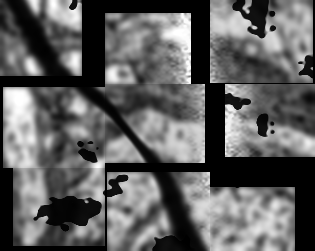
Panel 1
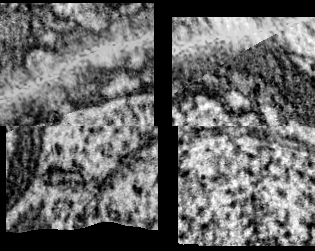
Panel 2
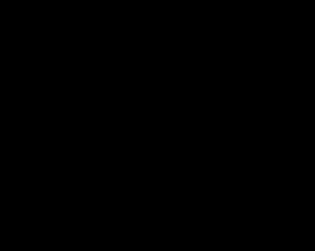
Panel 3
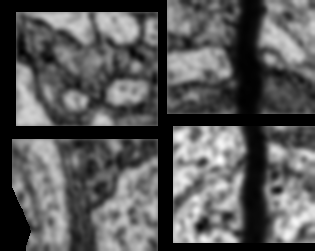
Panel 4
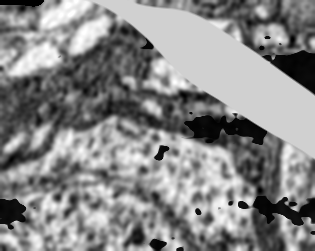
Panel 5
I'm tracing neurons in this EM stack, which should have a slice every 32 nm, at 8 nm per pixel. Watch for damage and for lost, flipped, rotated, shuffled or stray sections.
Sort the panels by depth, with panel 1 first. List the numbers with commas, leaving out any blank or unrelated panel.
1, 4, 5, 2

